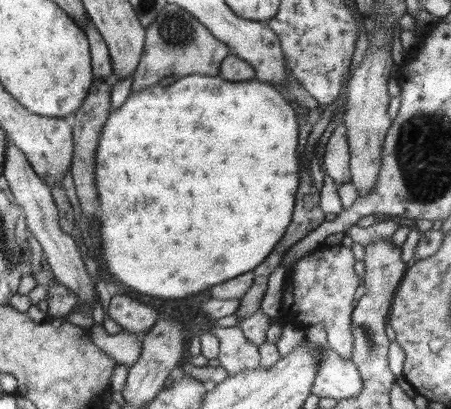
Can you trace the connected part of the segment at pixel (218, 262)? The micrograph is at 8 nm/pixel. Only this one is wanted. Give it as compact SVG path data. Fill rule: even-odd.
M191 74L176 79L171 86L148 86L132 92L119 110L113 110L103 125L96 150L97 192L101 200L99 234L103 238L103 258L109 272L125 286L141 294L159 298L185 298L259 266L283 238L291 224L299 176L297 146L299 126L295 111L273 85L256 79L233 82L219 76Z

